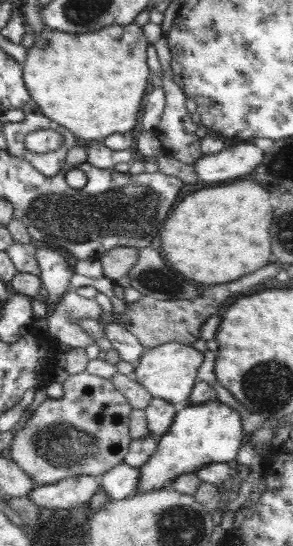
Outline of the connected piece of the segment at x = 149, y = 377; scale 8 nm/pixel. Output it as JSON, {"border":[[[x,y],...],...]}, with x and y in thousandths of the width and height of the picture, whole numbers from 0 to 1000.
{"border":[[[608,626],[556,628],[539,636],[491,643],[471,656],[454,692],[522,727],[563,731],[608,747],[642,738],[655,711],[672,696],[676,672],[689,668],[693,659],[693,647],[666,639],[662,634]]]}

